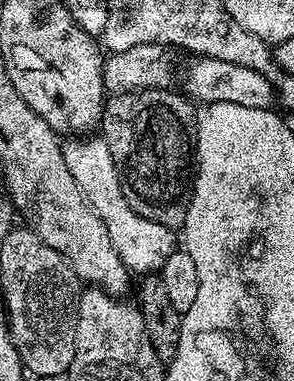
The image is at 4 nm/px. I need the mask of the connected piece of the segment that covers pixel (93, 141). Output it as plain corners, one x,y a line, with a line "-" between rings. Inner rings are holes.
74,136
71,137
74,138
71,142
68,140
62,142
64,164
68,164
72,180
76,180
86,202
93,208
94,215
104,224
104,228
108,228
108,236
126,269
138,276
161,271
165,262
176,250
175,231
164,224
156,224
156,220
140,216
130,207
122,191
122,181
106,139
102,136
82,137
86,136

